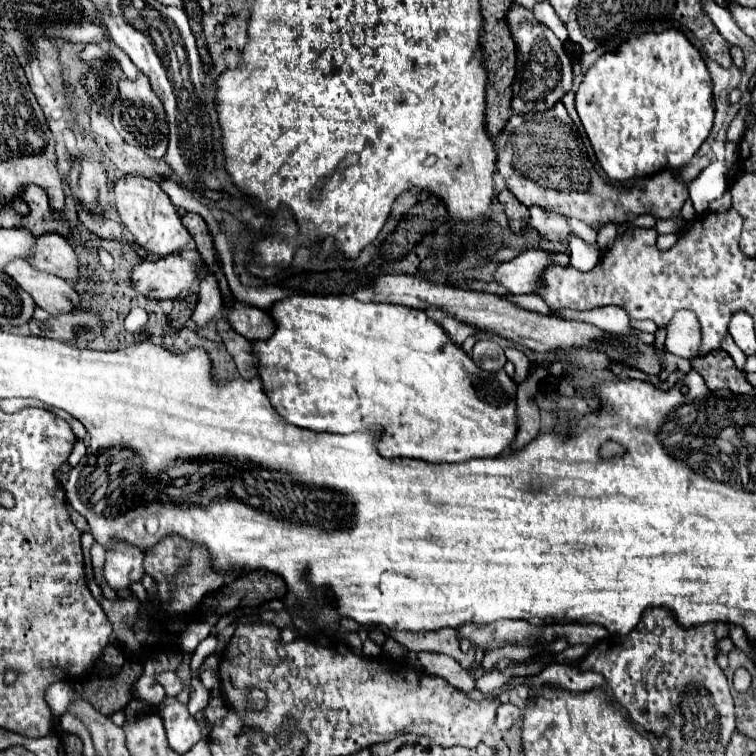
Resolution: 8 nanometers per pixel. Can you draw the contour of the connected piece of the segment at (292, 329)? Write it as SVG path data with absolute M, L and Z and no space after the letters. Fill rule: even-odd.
M295 295L287 297L279 303L275 303L269 309L271 317L277 321L277 329L271 339L267 341L255 341L255 357L259 359L259 373L265 383L267 395L271 397L273 407L285 421L289 421L295 427L311 429L311 431L327 431L327 433L357 433L357 431L383 431L381 441L377 443L377 451L383 457L415 457L429 463L455 463L455 461L469 461L477 457L493 457L501 455L509 445L513 443L517 435L517 385L515 381L503 371L483 371L473 363L473 359L461 349L461 345L453 343L451 337L445 333L445 329L425 315L421 309L395 305L395 303L363 303L355 299L353 295Z

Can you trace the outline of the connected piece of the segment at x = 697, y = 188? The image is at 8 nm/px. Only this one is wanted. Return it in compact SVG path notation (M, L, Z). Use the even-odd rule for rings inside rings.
M713 161L707 169L699 173L695 181L689 183L689 197L697 215L709 211L709 203L719 199L727 191L727 169L731 165L727 161Z

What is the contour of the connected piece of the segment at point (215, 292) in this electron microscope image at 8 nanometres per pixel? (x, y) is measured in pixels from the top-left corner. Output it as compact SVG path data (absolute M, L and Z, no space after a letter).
M209 273L201 285L199 285L199 303L193 313L193 323L203 327L207 321L219 317L221 311L221 293L219 293L219 283L213 273Z

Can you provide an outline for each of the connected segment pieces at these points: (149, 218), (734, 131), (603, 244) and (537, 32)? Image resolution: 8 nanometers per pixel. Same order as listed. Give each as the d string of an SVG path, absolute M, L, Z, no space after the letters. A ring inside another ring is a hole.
M125 175L115 183L115 209L123 227L133 235L133 239L145 247L147 251L165 257L169 253L181 251L183 245L191 239L181 219L175 213L173 203L167 193L159 187L155 179L147 179L141 175Z
M743 105L741 111L739 111L739 115L733 119L733 123L731 123L729 131L727 131L727 139L729 139L729 141L735 141L735 143L741 141L741 137L743 137L743 133L745 133L745 123L743 123L743 119L745 119L747 113L749 113L749 105Z
M611 223L611 225L603 225L603 227L597 229L597 235L599 235L597 245L601 247L601 251L611 249L611 245L613 245L615 239L617 239L617 233L619 233L619 225L615 225L615 223Z
M513 5L507 13L507 23L513 35L513 41L517 47L529 47L527 53L519 51L519 61L525 61L515 75L513 81L513 103L511 107L521 115L521 113L531 113L531 111L545 111L555 105L571 87L573 81L573 71L569 57L563 49L563 43L553 35L551 29L547 29L543 23L539 23L533 17L533 11L523 9L519 5Z

